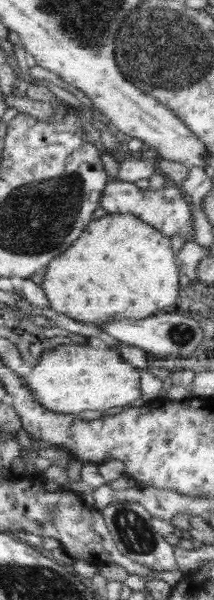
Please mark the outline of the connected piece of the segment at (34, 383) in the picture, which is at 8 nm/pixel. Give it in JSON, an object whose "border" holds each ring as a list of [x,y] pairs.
{"border":[[[83,340],[46,350],[22,379],[40,403],[52,411],[66,414],[98,410],[104,415],[132,406],[142,396],[140,372],[122,358],[120,350],[92,348]]]}

